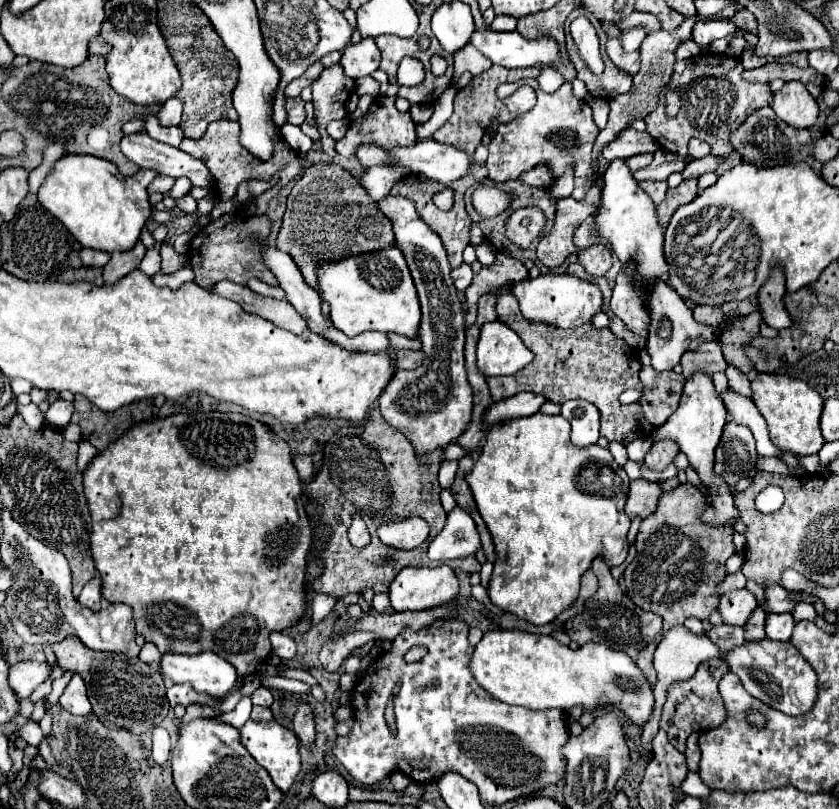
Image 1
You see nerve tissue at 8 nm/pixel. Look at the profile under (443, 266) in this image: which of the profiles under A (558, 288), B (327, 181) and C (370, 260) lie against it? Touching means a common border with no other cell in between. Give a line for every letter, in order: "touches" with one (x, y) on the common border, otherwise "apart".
A: apart
B: touches (387, 219)
C: touches (413, 283)

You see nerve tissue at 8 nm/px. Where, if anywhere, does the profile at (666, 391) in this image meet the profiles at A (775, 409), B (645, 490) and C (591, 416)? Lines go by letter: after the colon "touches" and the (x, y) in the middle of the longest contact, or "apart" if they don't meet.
A: apart
B: apart
C: apart

